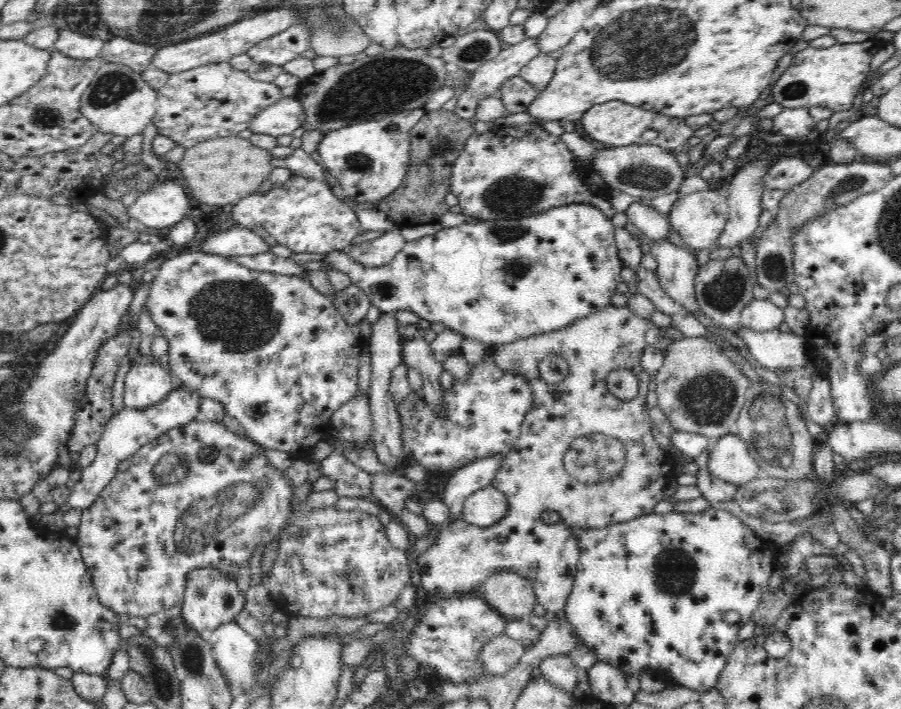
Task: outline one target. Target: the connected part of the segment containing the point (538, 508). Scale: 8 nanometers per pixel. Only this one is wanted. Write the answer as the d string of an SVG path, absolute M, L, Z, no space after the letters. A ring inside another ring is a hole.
M609 304L588 318L578 318L572 322L572 326L564 326L564 330L521 338L494 349L494 361L500 370L524 375L534 390L532 408L524 416L520 436L503 458L501 469L496 471L491 482L506 496L510 510L508 516L488 528L467 524L461 517L441 532L436 542L418 557L424 589L438 599L454 593L474 593L492 574L514 572L532 582L537 602L542 604L549 615L560 614L572 592L581 553L572 528L604 528L616 522L634 520L636 516L650 512L654 514L654 507L664 500L664 490L675 476L676 461L660 448L652 435L653 422L648 417L646 397L653 385L650 383L650 375L640 365L640 357L646 346L659 342L664 336L664 330L654 325L650 318L644 319L634 314L627 304L622 308ZM546 356L562 356L568 362L568 376L560 382L554 382L558 388L552 388L553 384L540 378L538 364ZM618 369L631 370L639 380L638 394L630 400L618 399L607 389L606 377ZM552 392L559 392L560 397L552 397Z

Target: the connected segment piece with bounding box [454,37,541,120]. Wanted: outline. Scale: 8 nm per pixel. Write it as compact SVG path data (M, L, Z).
M526 37L520 44L505 45L492 62L482 64L473 72L470 87L458 98L454 113L466 120L475 116L476 108L481 101L498 94L502 84L518 76L520 70L538 54L541 53L536 38Z

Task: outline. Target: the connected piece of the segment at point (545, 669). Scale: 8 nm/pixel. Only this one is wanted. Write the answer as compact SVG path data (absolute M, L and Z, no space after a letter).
M567 654L547 656L539 664L542 676L550 683L566 691L573 692L573 686L577 683L578 666Z

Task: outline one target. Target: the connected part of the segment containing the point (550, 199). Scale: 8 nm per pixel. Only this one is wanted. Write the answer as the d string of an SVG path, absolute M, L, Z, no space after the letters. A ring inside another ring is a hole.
M526 123L518 127L498 127L491 131L484 131L482 134L475 132L467 138L462 154L452 166L449 191L457 196L461 212L466 217L474 217L478 221L508 217L522 218L532 213L543 213L555 206L572 203L590 203L604 211L604 215L610 217L610 220L616 213L610 201L600 198L595 191L588 189L586 173L581 169L566 143L559 136L547 133L542 128L542 124L537 123Z

